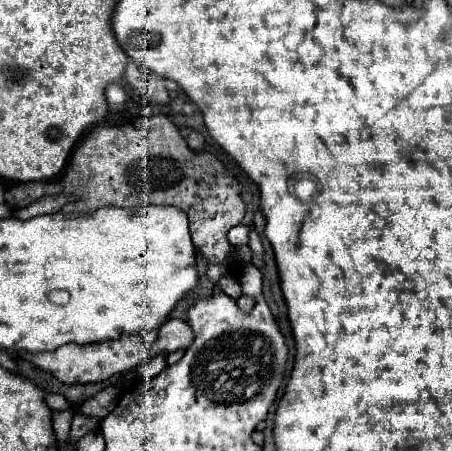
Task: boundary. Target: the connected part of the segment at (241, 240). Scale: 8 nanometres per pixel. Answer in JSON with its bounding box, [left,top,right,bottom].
[229,222,253,246]

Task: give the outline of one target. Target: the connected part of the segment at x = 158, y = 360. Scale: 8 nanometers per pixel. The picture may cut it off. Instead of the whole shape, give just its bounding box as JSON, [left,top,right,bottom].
[137,354,167,378]

